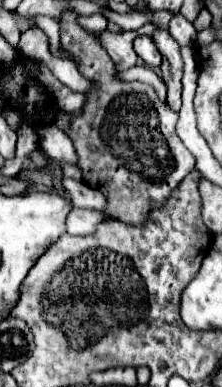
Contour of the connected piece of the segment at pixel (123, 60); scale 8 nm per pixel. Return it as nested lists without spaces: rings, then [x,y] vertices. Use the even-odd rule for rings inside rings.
[[[146,23],[138,31],[112,33],[112,31],[106,29],[102,33],[96,33],[96,39],[108,51],[108,55],[116,63],[118,71],[126,71],[126,69],[130,69],[130,67],[136,65],[136,53],[132,49],[132,41],[136,37],[140,37],[140,35],[152,35],[152,31],[154,31],[152,23]]]

